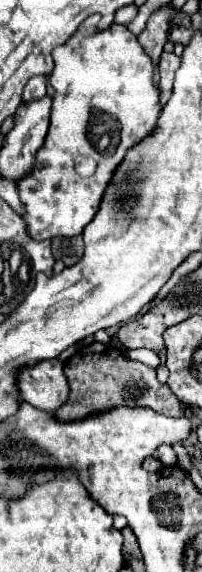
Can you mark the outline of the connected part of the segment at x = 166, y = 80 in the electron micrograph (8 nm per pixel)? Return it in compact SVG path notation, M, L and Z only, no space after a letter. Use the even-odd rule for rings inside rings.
M161 54L161 60L159 60L159 86L161 86L161 104L165 104L171 96L171 90L173 90L173 76L175 76L175 70L179 68L179 56L177 54Z

